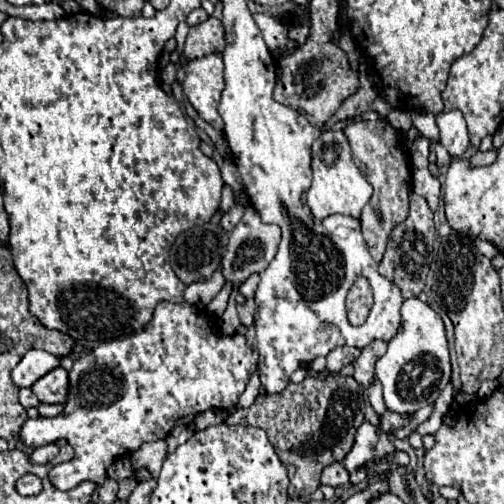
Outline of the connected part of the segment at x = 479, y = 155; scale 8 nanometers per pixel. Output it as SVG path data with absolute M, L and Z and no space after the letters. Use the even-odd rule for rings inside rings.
M477 150L477 152L471 156L471 164L473 164L473 166L487 166L487 164L493 164L495 158L497 158L497 150L489 150L489 152Z

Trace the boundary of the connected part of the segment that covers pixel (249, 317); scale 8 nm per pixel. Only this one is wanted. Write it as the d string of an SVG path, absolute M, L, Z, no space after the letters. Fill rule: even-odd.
M247 300L243 306L237 306L237 312L239 312L239 318L243 322L243 326L251 326L253 322L253 314L255 314L255 302L253 300Z

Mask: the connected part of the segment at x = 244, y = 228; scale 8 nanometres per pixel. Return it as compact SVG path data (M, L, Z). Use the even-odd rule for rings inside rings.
M247 206L245 212L243 212L243 218L239 220L239 224L233 228L233 232L229 236L227 252L221 260L221 274L223 274L225 282L229 282L233 288L239 288L253 272L261 274L269 266L269 262L275 258L279 240L281 240L279 226L263 224L259 214L255 212L255 208Z

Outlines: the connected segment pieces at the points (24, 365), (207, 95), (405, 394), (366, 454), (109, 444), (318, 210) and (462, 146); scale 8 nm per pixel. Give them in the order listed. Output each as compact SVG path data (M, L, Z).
M29 350L21 362L11 370L11 378L19 388L31 388L41 376L55 370L59 358L45 350Z
M209 54L209 56L203 56L203 58L197 58L197 60L191 60L185 68L185 82L183 82L183 92L185 96L189 98L189 102L193 104L193 108L199 112L199 116L209 122L215 130L221 130L223 128L223 122L219 120L219 114L217 114L217 104L219 104L219 96L223 92L223 60L219 54Z
M409 298L401 306L401 326L387 342L387 352L377 360L375 376L383 384L383 396L389 412L413 416L423 406L435 404L451 380L449 350L441 316L419 298Z
M367 420L357 428L355 444L351 452L345 456L343 464L349 470L349 474L357 472L359 466L367 466L375 458L375 444L377 444L377 426L369 424Z
M161 302L143 330L105 341L93 352L81 356L69 372L71 386L65 412L55 418L29 418L21 426L19 438L25 446L45 446L59 438L65 438L73 446L75 458L54 466L49 472L49 479L55 488L71 490L83 480L93 480L101 486L107 478L107 466L127 452L135 452L143 442L167 438L177 422L191 424L199 412L211 408L229 410L237 406L237 400L243 394L249 376L257 368L257 362L259 352L247 346L245 336L217 334L217 330L207 322L207 316L199 314L199 310L187 302Z
M323 130L321 136L311 146L311 168L313 168L313 184L307 192L307 206L315 218L323 220L331 214L345 216L361 216L363 206L371 198L371 184L363 178L359 168L351 160L351 148L343 134L343 130Z
M459 110L439 112L435 114L435 122L439 128L439 142L449 150L453 158L463 156L469 146L469 134L463 114Z

